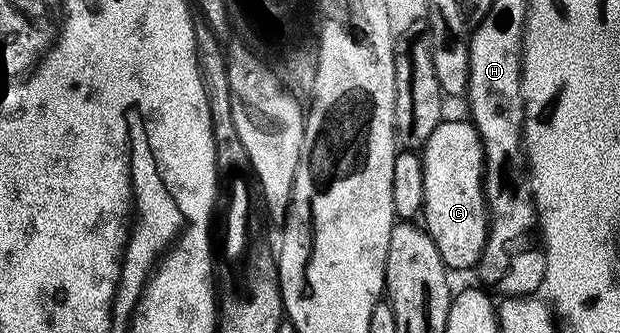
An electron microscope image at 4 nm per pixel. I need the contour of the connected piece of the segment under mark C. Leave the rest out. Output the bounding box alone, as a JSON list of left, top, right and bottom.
[421,120,489,270]

